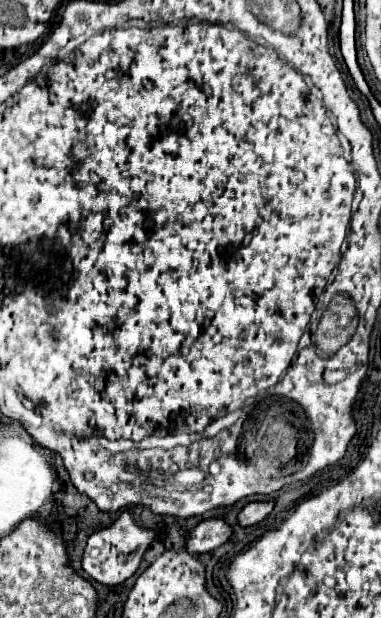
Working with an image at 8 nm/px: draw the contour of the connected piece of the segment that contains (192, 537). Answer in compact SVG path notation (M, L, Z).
M216 516L216 518L202 520L188 534L186 546L194 554L204 554L204 552L212 552L218 546L222 546L230 536L232 536L232 526L222 516Z

